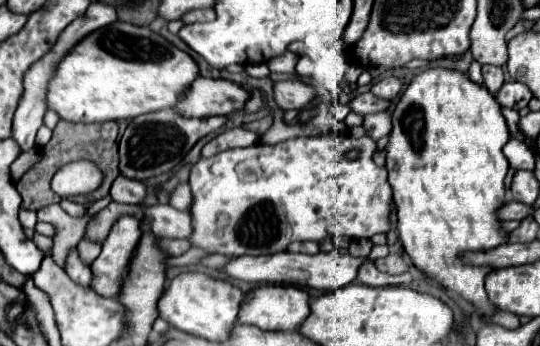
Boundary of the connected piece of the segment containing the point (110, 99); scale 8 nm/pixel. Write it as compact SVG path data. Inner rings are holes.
M116 21L98 31L92 31L80 39L58 63L54 63L52 79L48 81L46 107L56 111L60 119L72 123L96 123L96 121L116 121L116 119L134 119L142 113L152 113L168 109L178 101L178 95L190 87L198 77L198 65L192 57L172 43L168 43L158 33L148 27L138 27L132 23Z

